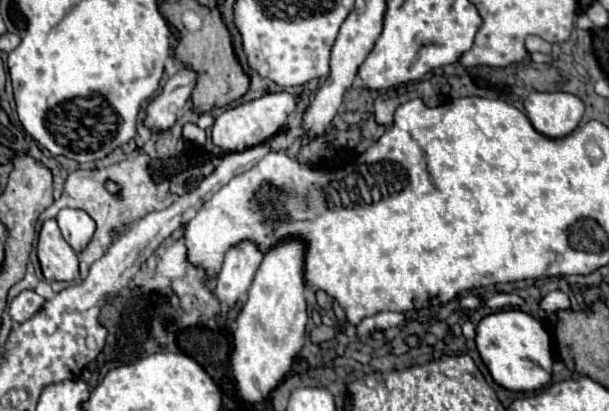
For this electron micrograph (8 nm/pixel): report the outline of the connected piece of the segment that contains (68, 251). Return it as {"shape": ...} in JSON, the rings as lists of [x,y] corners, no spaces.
{"shape":[[[47,219],[39,233],[37,255],[47,281],[77,281],[79,259],[71,245],[59,233],[57,221]]]}

